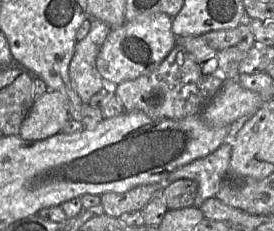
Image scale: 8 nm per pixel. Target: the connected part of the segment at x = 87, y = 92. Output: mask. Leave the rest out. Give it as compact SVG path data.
M90 21L90 30L84 39L77 41L68 69L71 86L84 104L89 104L91 97L103 88L96 57L110 31L104 22Z

